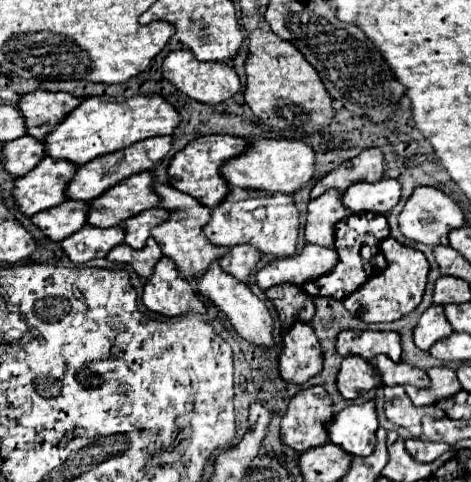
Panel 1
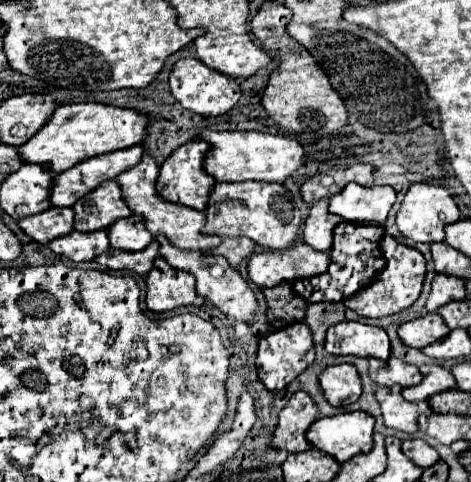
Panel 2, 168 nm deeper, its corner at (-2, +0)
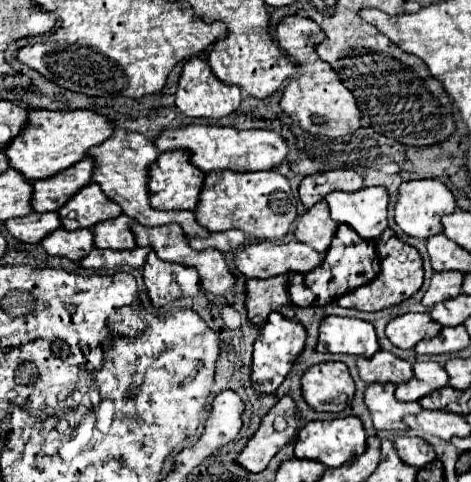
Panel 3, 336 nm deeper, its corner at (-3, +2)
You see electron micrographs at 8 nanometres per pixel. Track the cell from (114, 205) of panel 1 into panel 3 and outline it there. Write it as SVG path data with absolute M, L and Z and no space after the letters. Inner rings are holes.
M88 183L82 187L64 207L58 209L62 227L68 231L74 229L92 229L100 221L114 219L122 215L122 207L104 195L98 183Z

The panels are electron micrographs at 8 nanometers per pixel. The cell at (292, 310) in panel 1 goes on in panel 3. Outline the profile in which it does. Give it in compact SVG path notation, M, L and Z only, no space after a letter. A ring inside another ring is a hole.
M270 277L270 279L250 279L246 295L248 317L254 325L262 327L268 321L272 311L282 313L284 317L294 317L294 307L288 297L288 277Z

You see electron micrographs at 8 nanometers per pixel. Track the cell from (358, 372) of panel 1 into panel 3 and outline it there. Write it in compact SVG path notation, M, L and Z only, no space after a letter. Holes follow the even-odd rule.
M318 363L304 373L302 395L314 411L342 411L354 399L354 381L344 363Z

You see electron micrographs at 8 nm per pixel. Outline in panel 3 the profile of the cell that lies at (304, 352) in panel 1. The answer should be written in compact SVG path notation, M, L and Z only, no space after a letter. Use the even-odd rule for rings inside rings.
M270 313L268 323L264 325L260 337L254 343L254 359L252 359L252 385L258 393L274 393L284 377L290 373L296 357L304 351L306 329L298 321L286 319L280 313Z

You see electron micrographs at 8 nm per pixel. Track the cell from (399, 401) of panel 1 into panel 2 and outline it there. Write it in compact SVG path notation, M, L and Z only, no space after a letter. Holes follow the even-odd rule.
M399 385L377 387L375 389L375 399L379 401L383 423L391 429L399 429L399 431L405 431L405 433L415 433L417 431L417 417L421 413L423 415L433 413L427 403L405 401Z

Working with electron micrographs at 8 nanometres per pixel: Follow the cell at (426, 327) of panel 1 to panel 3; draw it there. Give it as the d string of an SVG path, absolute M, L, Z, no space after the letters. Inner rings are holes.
M406 313L386 327L386 337L400 349L414 349L416 343L432 339L440 333L442 325L428 313Z

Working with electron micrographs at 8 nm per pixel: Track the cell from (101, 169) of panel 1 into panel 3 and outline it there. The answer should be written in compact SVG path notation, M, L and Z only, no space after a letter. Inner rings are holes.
M84 157L76 165L64 169L62 173L34 181L34 211L36 213L58 211L84 185L92 183L94 169L96 161L92 157Z

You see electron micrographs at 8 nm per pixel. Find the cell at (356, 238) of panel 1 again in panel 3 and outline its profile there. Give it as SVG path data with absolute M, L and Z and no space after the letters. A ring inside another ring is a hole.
M340 225L324 257L324 265L320 265L320 269L312 269L312 273L288 273L288 293L296 307L328 305L338 301L344 293L372 281L378 273L380 273L380 259L376 253L376 243L360 237L348 225Z

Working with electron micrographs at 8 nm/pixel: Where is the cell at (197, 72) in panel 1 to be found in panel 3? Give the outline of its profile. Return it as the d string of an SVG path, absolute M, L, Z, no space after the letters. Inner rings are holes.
M192 57L184 63L180 81L178 81L178 89L176 89L176 107L188 115L188 117L212 117L212 119L220 119L230 115L232 111L238 109L242 101L242 89L238 85L226 85L222 83L212 69L208 67L206 61Z

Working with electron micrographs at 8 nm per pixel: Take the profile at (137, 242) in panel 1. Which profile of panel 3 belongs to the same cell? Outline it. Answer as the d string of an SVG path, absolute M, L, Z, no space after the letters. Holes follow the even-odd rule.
M120 215L94 227L94 243L98 249L134 249L136 237L132 233L132 217Z

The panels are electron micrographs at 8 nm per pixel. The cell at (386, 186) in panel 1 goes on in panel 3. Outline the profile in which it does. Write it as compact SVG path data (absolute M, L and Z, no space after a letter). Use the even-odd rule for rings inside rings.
M364 187L352 193L334 191L326 197L326 201L332 219L350 225L352 229L356 229L356 233L360 233L360 237L378 239L388 227L386 187Z

